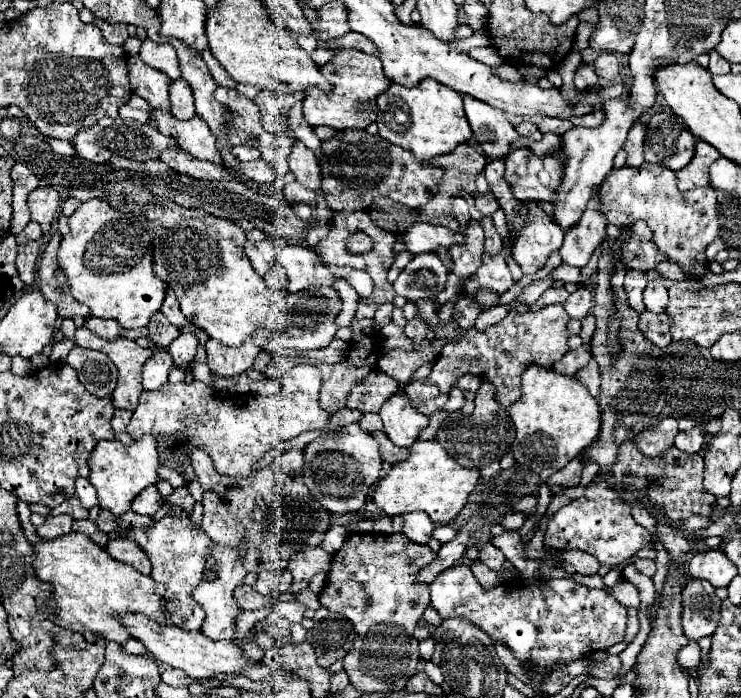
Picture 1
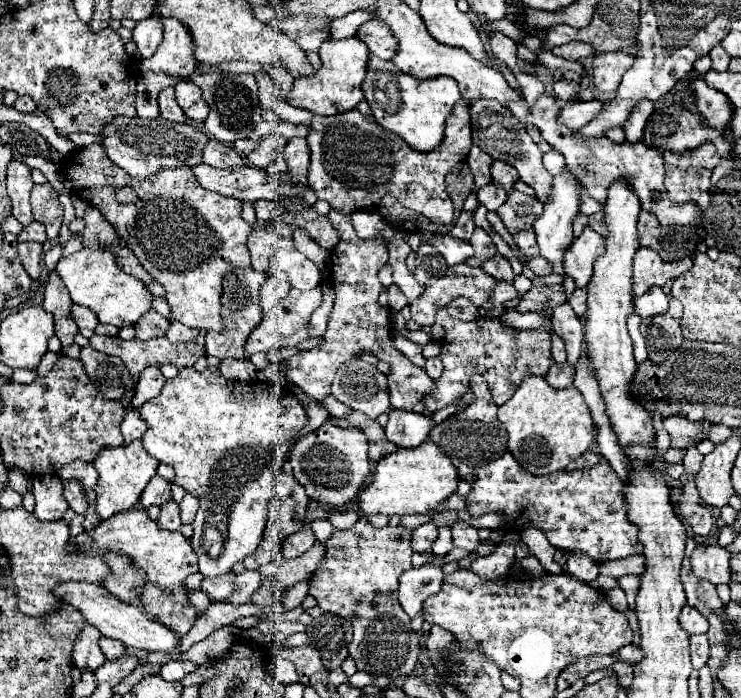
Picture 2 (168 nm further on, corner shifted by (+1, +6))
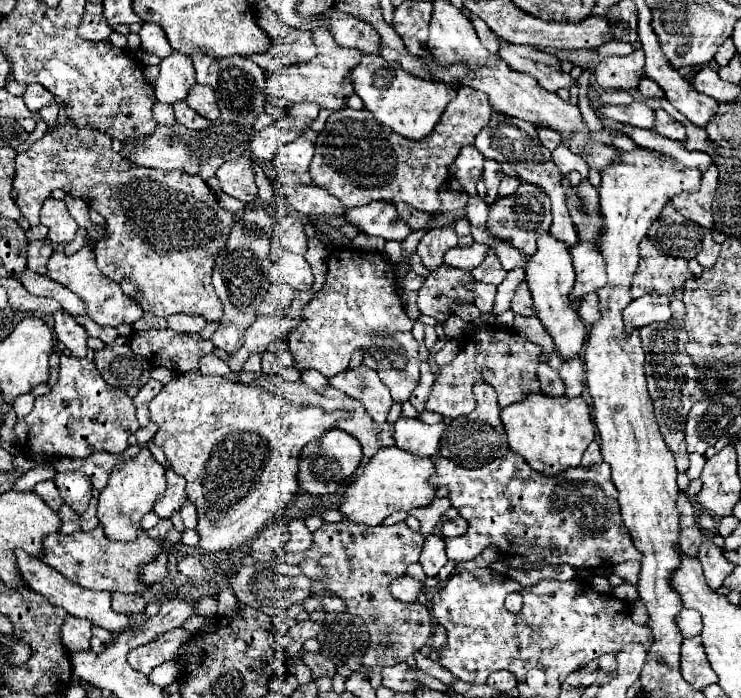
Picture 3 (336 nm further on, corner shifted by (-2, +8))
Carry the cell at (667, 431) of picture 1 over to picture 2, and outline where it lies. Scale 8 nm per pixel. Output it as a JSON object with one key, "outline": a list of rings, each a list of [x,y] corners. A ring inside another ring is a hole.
{"outline":[[[672,416],[664,420],[664,428],[670,434],[670,448],[662,454],[662,460],[672,464],[672,462],[682,462],[684,450],[690,442],[700,442],[708,436],[710,422],[690,422],[680,416]]]}

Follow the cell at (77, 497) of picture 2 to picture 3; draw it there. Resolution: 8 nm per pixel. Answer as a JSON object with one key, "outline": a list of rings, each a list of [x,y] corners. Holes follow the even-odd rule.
{"outline":[[[67,472],[67,474],[57,474],[53,482],[63,502],[81,516],[87,510],[93,492],[91,484],[87,484],[87,476],[79,476],[79,472]]]}

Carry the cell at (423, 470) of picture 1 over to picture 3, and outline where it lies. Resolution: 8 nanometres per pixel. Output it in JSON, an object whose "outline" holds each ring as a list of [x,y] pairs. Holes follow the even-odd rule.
{"outline":[[[397,446],[381,448],[375,456],[369,458],[363,472],[347,484],[339,512],[343,512],[345,518],[351,522],[379,526],[393,512],[411,512],[413,508],[427,506],[435,498],[435,488],[431,488],[431,484],[427,482],[433,474],[433,458],[411,456],[409,452],[403,452]]]}

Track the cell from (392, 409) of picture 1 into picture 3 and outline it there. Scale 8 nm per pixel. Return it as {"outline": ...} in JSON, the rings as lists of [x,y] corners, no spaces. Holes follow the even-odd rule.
{"outline":[[[399,418],[395,422],[395,442],[401,450],[407,450],[415,456],[435,456],[439,454],[439,444],[445,424],[425,424],[419,418]]]}

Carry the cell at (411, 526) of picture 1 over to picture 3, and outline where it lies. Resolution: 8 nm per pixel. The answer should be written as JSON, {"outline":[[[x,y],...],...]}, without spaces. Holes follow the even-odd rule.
{"outline":[[[427,536],[425,538],[425,544],[423,544],[423,552],[421,552],[421,558],[419,558],[419,564],[423,566],[425,574],[431,578],[431,576],[437,576],[439,570],[447,564],[447,556],[445,556],[445,542],[441,536]]]}

